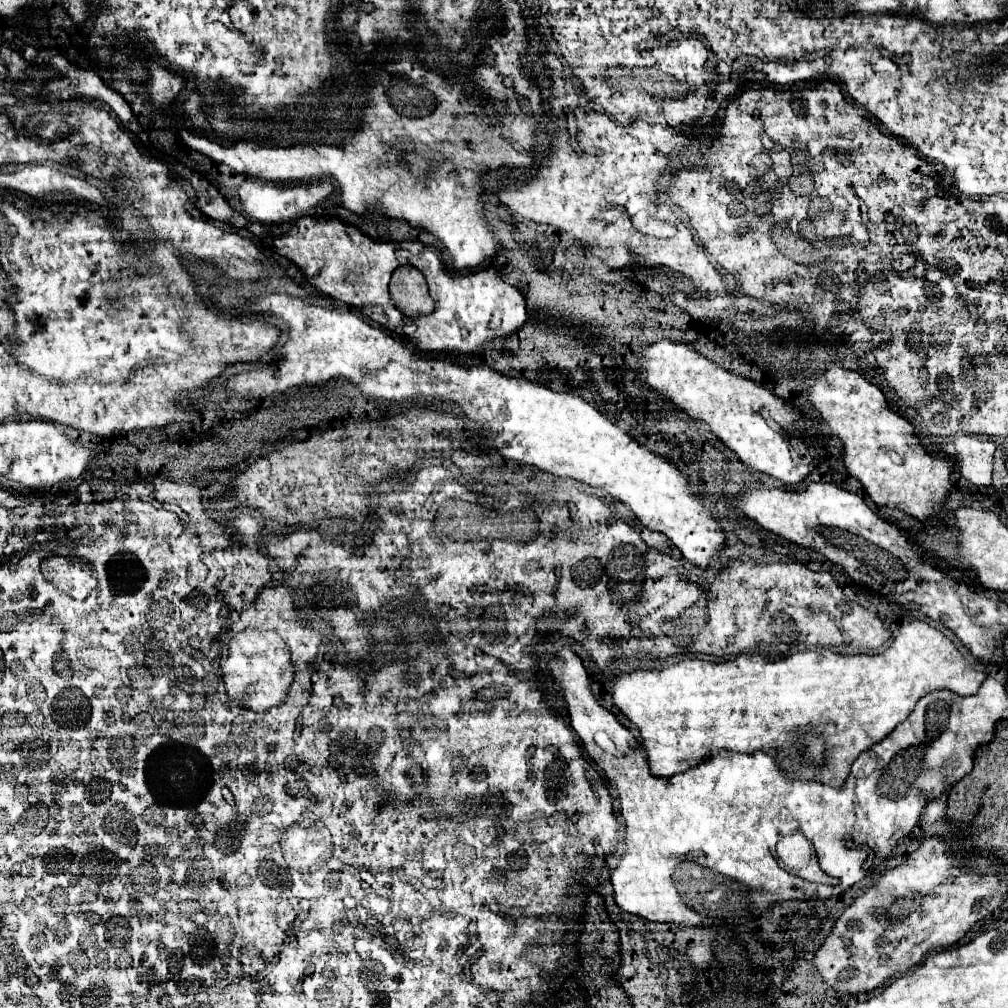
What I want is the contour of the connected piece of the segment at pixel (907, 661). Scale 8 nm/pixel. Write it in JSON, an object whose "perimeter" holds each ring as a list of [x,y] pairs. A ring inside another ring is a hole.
{"perimeter":[[[916,620],[900,626],[892,646],[880,654],[844,656],[830,652],[828,648],[818,648],[798,652],[776,662],[756,654],[742,654],[736,660],[726,660],[720,664],[690,658],[662,668],[634,668],[628,672],[616,672],[610,694],[620,712],[640,730],[642,746],[646,754],[650,754],[650,772],[654,776],[668,778],[672,774],[684,772],[696,766],[702,756],[708,756],[720,748],[732,752],[776,748],[780,764],[786,772],[794,772],[796,776],[804,778],[820,778],[826,784],[840,786],[858,754],[886,738],[898,724],[902,724],[924,694],[938,688],[952,690],[960,696],[976,694],[986,676],[988,674],[984,670],[966,662],[950,638],[926,622]],[[806,730],[818,732],[826,738],[826,766],[820,770],[810,768],[808,762],[790,752],[796,740],[796,732]]]}

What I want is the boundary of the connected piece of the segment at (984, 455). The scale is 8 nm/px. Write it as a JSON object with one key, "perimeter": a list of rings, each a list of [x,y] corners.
{"perimeter":[[[954,436],[948,444],[940,444],[940,452],[954,458],[960,474],[976,486],[988,486],[992,480],[994,442],[970,436]]]}

